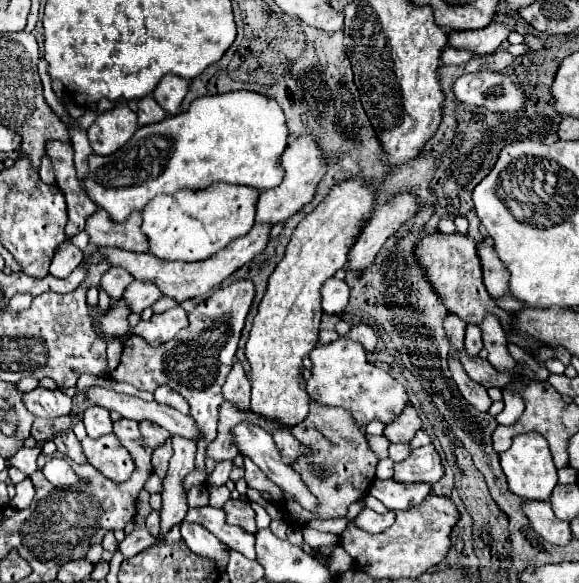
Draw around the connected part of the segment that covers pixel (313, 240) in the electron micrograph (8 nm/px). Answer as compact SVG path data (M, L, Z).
M340 182L296 226L284 260L276 266L268 280L268 290L258 306L258 314L246 342L246 358L252 368L252 412L266 418L278 418L286 426L296 426L308 416L310 398L304 390L306 382L302 376L302 362L318 344L322 318L320 290L322 284L346 264L348 250L360 234L364 220L372 212L372 200L374 188L364 182Z

